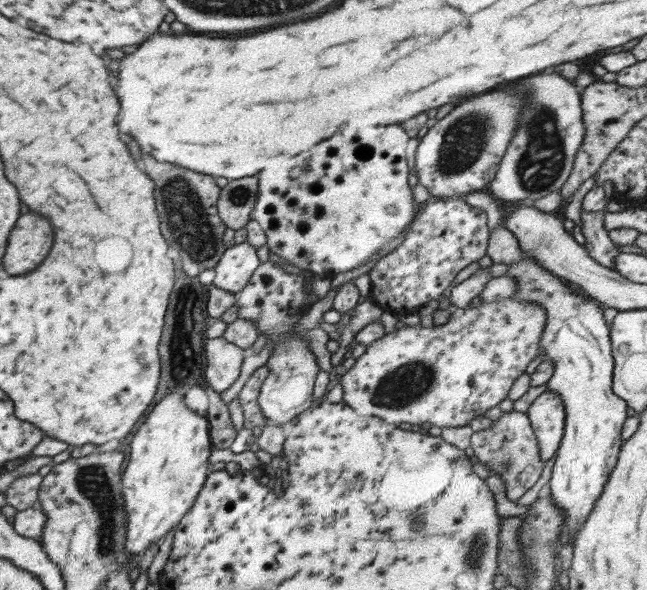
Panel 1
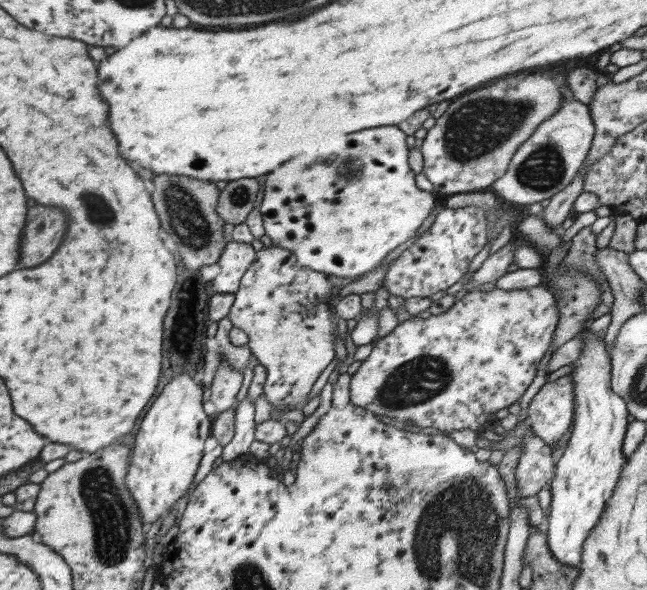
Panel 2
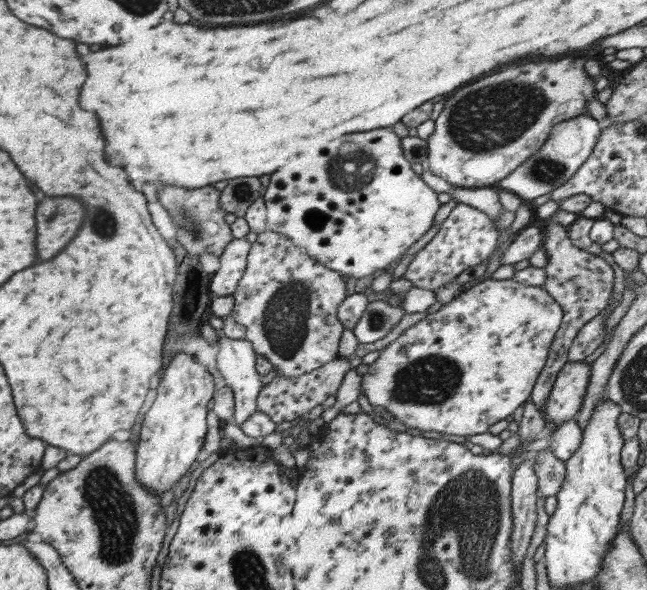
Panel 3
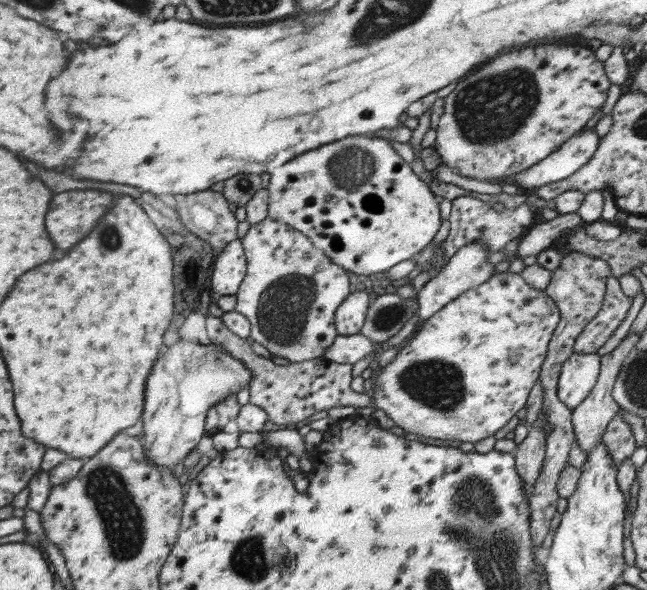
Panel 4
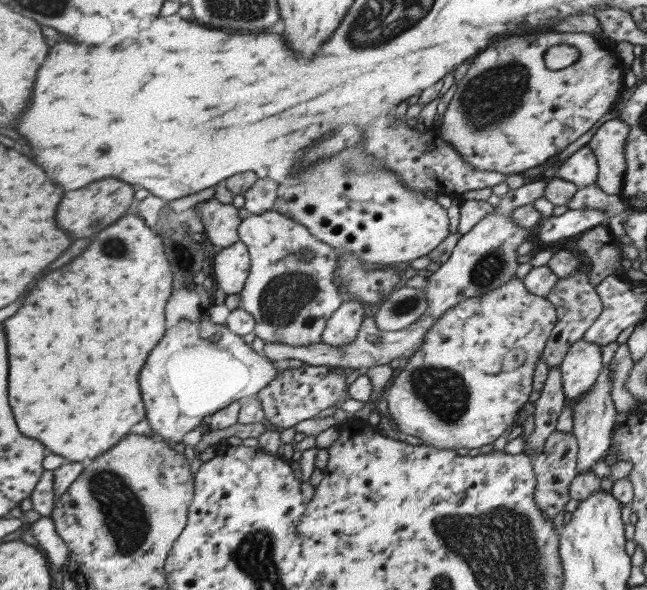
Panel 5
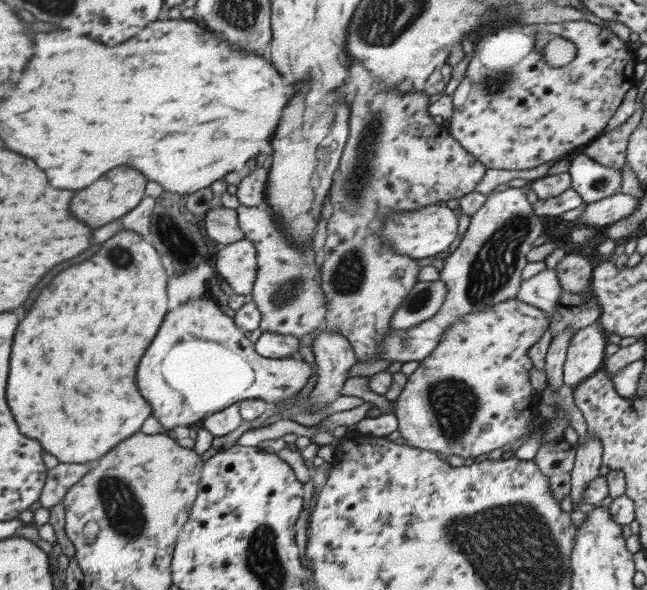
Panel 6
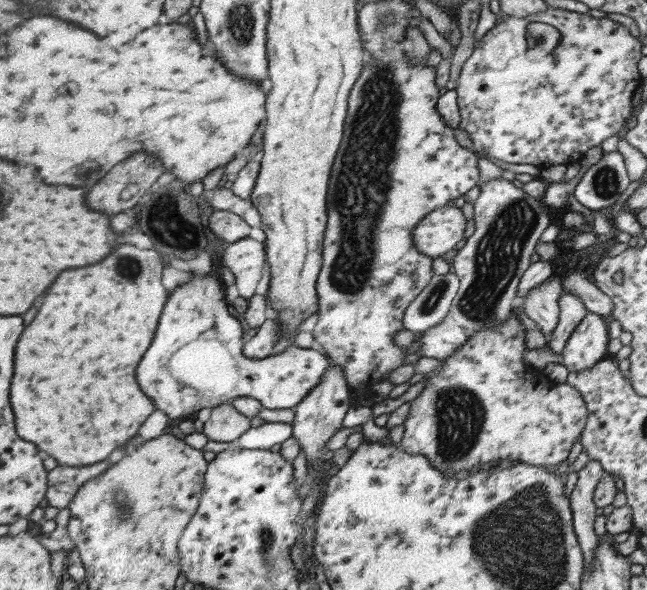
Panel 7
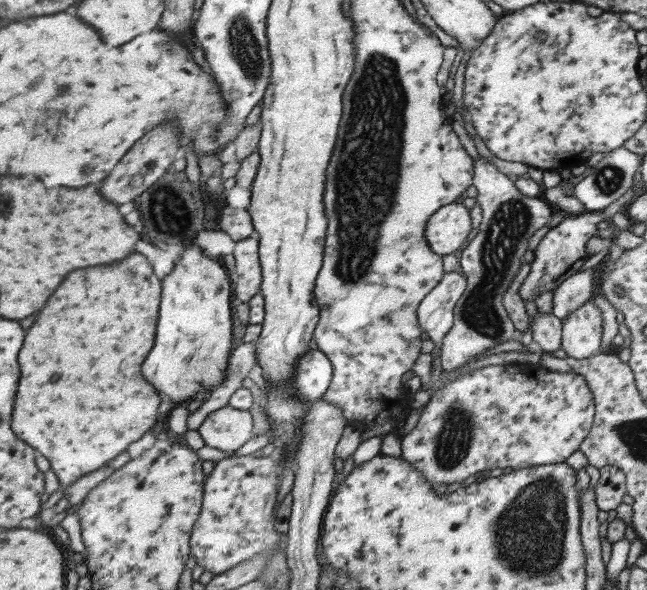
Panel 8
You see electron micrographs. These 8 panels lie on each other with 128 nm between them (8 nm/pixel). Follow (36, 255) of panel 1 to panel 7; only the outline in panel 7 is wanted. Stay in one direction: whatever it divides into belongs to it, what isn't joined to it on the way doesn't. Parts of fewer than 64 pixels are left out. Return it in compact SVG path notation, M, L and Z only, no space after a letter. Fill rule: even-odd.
M144 152L134 154L128 160L124 160L122 164L114 166L96 186L92 186L88 190L86 200L90 200L90 202L86 202L86 204L102 214L120 214L123 211L136 210L147 192L155 187L157 178L165 171L163 164L154 160L152 156L148 156ZM132 186L136 186L136 189L132 189Z

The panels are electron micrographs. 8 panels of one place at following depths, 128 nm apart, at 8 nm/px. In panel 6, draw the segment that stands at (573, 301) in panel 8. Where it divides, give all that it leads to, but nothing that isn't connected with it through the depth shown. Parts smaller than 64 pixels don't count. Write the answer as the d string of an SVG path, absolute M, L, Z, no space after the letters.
M569 326L569 328L554 336L548 347L545 358L545 371L546 377L548 377L547 387L552 392L560 389L565 384L563 382L563 366L567 348L573 336L573 328Z

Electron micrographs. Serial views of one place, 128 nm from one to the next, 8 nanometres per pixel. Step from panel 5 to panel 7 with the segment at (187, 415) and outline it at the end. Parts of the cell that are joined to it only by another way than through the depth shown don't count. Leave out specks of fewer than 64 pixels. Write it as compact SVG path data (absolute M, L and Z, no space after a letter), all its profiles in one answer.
M210 273L191 276L190 282L170 292L166 300L166 308L158 322L156 336L136 368L136 378L142 392L146 392L146 396L154 400L156 409L164 412L174 424L182 419L195 418L202 408L214 408L231 402L239 396L255 398L262 403L263 408L270 408L270 410L294 409L318 386L318 382L322 382L326 374L329 359L320 349L300 348L290 344L275 355L263 359L248 358L243 353L246 339L242 337L242 326L228 312L231 309L231 301L226 298L225 292L221 280L211 276Z

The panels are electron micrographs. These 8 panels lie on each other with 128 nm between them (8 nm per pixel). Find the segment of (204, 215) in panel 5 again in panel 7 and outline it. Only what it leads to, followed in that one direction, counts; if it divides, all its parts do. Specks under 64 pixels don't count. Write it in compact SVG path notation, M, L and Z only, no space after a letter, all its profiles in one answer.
M224 209L214 210L209 219L209 228L215 236L222 239L222 243L243 240L249 236L251 230L243 217Z

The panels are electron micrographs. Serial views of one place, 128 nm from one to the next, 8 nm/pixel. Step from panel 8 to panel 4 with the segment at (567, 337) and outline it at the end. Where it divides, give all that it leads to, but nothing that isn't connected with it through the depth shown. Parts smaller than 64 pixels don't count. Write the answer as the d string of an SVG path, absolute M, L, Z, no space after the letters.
M574 352L563 362L558 378L557 395L570 410L574 410L590 394L600 374L601 356L597 353Z

